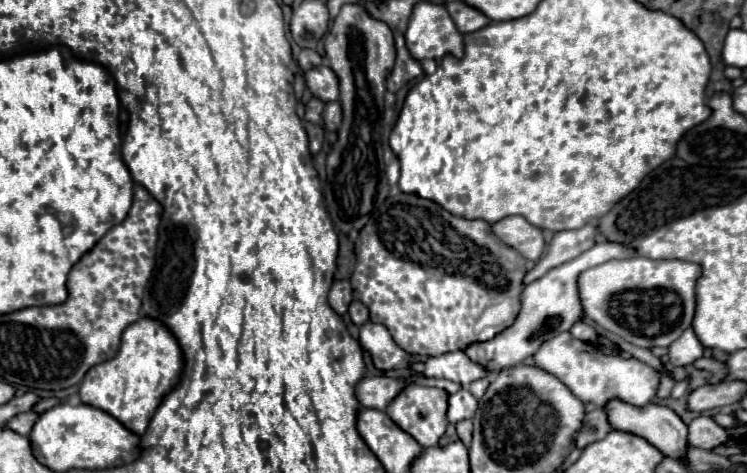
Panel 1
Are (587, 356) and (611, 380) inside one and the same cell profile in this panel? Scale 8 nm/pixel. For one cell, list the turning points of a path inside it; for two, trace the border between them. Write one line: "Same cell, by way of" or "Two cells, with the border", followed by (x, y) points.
Same cell, by way of (599, 370)

